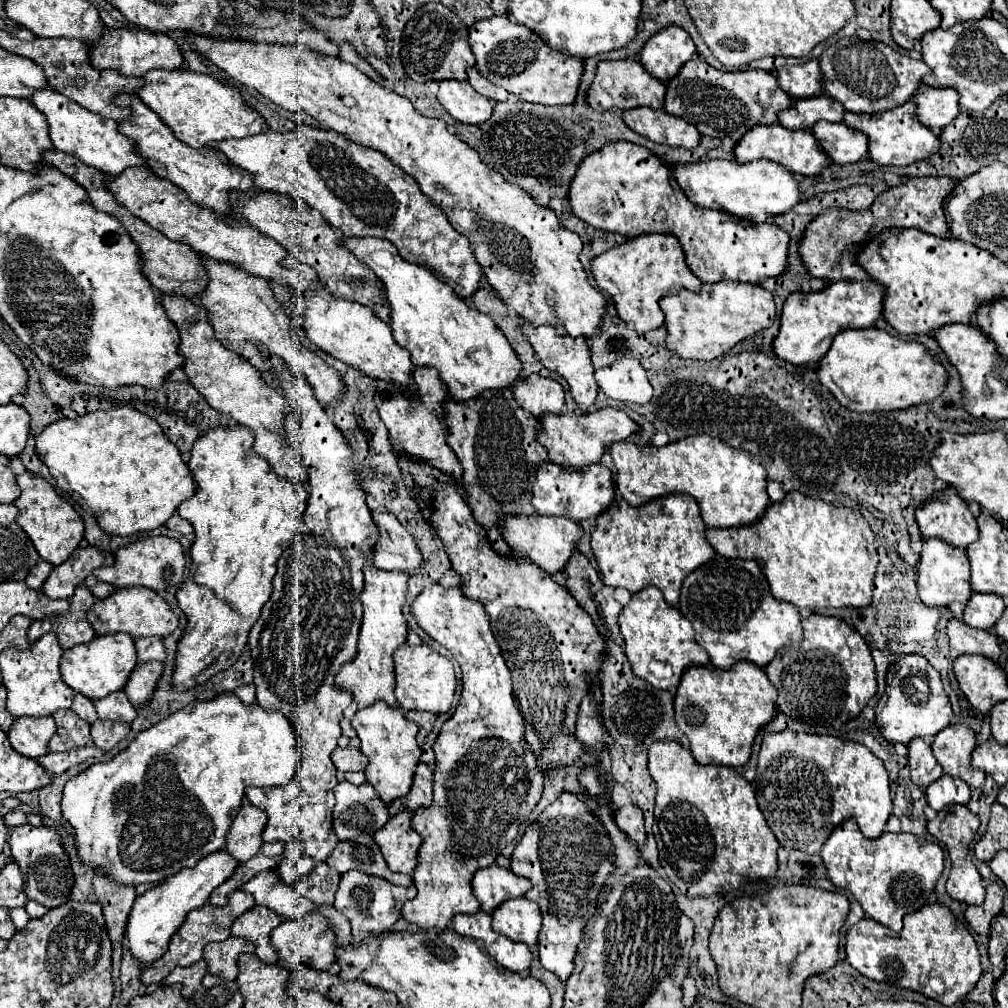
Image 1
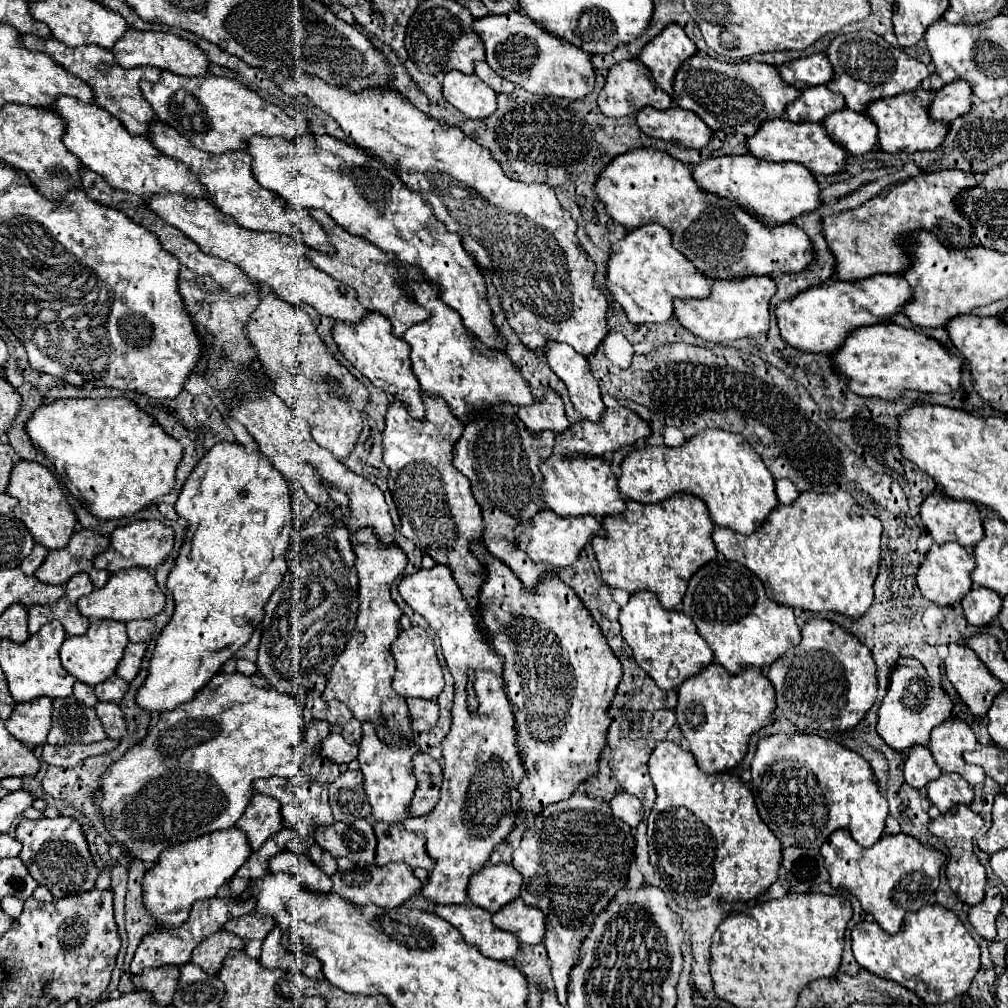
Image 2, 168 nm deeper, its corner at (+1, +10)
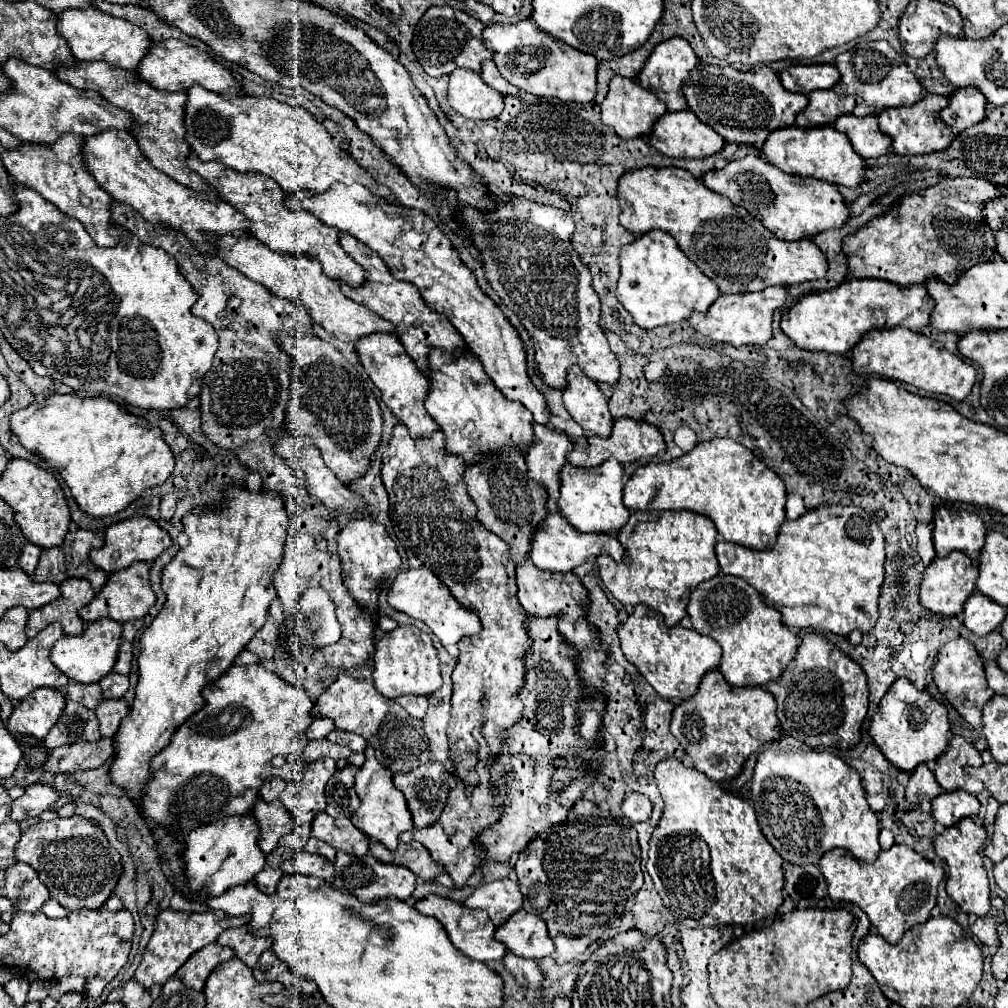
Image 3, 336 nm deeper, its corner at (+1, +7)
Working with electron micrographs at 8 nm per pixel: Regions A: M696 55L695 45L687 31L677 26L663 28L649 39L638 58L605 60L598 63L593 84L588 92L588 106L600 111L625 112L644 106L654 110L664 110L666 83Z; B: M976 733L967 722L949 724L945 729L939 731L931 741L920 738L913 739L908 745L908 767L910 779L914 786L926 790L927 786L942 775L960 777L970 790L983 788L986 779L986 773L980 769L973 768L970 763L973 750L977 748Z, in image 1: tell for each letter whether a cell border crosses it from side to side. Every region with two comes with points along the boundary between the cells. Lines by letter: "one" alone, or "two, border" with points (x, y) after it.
A: two, border (638, 57), (642, 66), (665, 84)
B: two, border (931, 741), (932, 755), (944, 773)

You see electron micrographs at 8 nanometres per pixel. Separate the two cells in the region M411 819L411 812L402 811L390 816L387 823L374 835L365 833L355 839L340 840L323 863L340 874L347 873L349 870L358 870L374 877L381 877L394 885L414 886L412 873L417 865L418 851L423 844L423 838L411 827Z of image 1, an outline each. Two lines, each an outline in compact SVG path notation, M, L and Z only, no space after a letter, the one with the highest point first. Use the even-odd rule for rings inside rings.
M402 811L390 816L387 823L374 833L373 839L385 858L390 871L412 874L423 838L411 827L412 813Z
M367 833L355 839L338 841L332 854L329 854L323 863L340 874L347 873L349 870L358 870L374 877L381 877L394 885L414 886L412 874L390 871L373 836Z

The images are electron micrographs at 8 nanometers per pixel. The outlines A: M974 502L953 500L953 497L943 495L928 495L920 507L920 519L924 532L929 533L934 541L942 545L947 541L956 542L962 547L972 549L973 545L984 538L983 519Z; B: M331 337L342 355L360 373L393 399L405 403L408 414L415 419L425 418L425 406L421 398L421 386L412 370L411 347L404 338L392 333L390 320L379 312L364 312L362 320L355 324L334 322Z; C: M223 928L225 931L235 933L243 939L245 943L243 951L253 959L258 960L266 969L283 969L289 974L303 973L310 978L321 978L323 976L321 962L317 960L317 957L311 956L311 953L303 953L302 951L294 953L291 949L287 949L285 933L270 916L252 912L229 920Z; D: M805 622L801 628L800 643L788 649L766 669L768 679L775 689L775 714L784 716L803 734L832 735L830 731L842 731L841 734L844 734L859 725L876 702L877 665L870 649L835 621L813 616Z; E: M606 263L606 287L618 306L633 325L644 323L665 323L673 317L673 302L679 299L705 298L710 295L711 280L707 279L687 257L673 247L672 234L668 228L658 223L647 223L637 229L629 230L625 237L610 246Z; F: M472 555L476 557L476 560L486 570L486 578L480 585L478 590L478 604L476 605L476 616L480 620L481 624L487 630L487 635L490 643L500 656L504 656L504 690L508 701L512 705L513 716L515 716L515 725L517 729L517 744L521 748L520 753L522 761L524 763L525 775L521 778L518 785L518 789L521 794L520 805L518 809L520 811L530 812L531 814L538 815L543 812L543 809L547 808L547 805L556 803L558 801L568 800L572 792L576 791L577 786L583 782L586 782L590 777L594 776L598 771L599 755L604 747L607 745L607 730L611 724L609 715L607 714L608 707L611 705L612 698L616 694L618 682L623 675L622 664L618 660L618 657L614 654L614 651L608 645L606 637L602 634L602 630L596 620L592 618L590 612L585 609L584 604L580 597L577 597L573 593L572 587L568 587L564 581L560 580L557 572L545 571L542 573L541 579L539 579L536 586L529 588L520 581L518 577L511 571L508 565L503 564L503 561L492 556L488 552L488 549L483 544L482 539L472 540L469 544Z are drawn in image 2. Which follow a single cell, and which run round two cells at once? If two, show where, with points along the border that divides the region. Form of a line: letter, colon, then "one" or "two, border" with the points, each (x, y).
A: one
B: one
C: two, border (276, 926), (264, 937), (257, 959)
D: one
E: one
F: one

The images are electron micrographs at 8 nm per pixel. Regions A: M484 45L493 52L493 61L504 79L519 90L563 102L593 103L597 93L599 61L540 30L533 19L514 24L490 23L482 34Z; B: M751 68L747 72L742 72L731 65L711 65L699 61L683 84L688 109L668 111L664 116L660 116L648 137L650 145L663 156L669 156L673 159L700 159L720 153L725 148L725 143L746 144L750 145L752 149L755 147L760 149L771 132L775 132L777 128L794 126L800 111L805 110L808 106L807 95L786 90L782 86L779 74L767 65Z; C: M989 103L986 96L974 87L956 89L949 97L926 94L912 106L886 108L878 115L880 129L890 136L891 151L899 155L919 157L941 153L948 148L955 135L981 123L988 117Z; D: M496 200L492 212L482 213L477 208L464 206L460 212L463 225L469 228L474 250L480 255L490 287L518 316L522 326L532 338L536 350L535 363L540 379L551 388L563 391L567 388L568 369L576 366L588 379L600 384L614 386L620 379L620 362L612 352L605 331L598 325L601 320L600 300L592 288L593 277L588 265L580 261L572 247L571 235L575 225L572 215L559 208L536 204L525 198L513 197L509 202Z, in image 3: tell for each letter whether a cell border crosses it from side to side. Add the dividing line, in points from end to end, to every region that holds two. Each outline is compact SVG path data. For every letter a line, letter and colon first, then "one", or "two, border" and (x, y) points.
A: one
B: two, border (688, 109), (711, 127), (725, 142)
C: two, border (949, 97), (947, 104), (940, 111), (940, 116), (955, 134)
D: one

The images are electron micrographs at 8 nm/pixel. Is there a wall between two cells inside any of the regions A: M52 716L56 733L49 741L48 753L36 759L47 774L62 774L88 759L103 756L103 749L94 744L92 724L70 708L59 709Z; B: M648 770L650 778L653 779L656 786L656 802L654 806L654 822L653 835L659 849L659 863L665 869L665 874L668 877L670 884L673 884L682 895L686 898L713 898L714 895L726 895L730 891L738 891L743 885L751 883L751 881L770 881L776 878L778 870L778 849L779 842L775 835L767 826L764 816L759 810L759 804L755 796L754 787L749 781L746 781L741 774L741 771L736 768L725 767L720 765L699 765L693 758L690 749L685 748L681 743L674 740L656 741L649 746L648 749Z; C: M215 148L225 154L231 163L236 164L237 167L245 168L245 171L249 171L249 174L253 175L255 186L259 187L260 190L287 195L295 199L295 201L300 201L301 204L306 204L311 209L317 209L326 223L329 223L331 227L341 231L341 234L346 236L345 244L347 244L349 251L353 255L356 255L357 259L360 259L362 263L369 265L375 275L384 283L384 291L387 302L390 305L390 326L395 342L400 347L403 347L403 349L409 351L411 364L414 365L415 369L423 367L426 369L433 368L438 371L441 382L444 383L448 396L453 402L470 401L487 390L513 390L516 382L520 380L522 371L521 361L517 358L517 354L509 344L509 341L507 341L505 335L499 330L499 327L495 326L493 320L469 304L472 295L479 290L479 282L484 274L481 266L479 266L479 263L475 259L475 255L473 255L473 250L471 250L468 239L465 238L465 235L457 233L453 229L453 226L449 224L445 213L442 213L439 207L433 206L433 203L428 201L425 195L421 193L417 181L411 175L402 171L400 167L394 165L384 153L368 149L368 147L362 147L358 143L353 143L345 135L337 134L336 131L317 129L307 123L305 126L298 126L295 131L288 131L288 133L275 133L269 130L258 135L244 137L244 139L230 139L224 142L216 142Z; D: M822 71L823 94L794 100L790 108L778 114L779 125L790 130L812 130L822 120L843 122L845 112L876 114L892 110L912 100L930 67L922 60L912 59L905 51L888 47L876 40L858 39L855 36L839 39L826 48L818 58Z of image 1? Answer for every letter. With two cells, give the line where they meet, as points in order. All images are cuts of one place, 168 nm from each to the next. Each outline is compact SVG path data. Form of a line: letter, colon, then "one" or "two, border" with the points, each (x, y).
A: two, border (94, 744), (70, 750), (48, 752)
B: one
C: two, border (346, 237), (368, 236), (385, 238), (406, 261), (426, 266), (458, 296), (468, 301)
D: two, border (823, 94), (828, 94), (839, 101), (846, 111)

